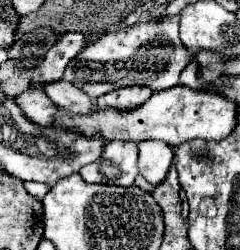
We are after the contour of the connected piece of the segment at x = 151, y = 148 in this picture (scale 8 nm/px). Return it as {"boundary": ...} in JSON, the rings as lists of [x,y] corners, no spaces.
{"boundary":[[[141,141],[139,143],[139,173],[151,183],[165,181],[173,161],[173,149],[165,141]]]}

